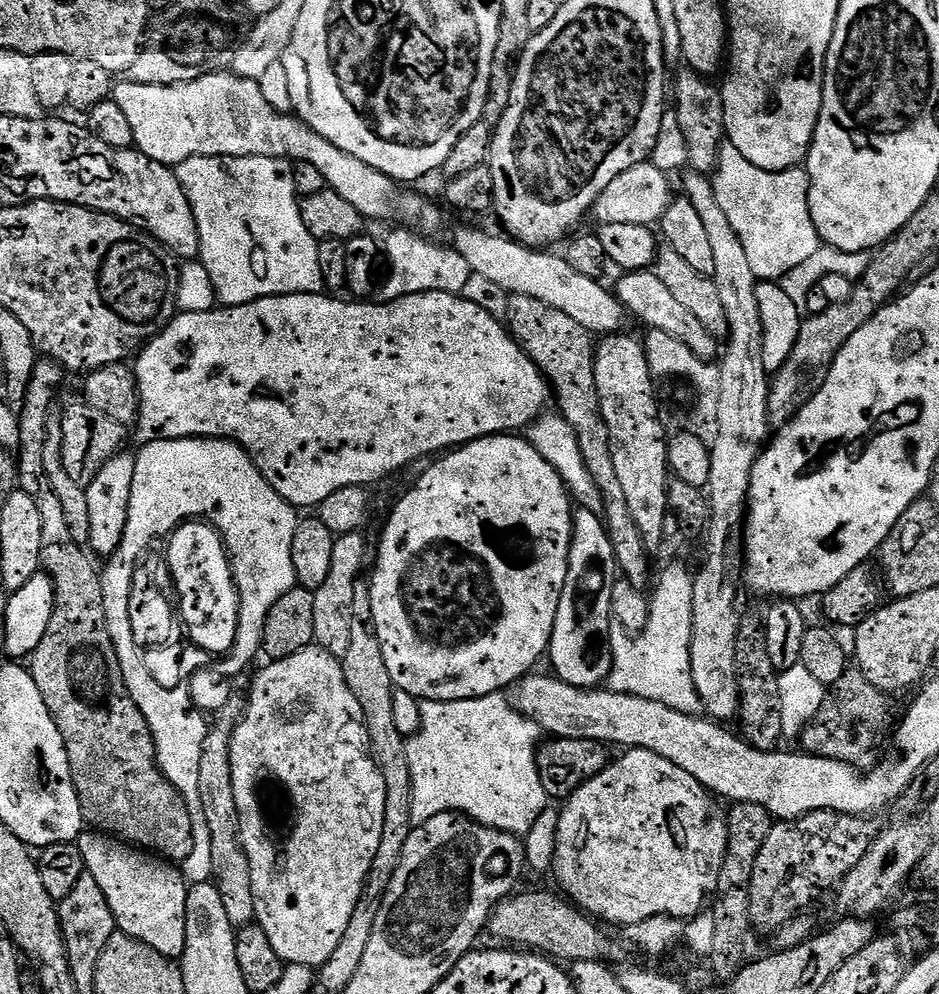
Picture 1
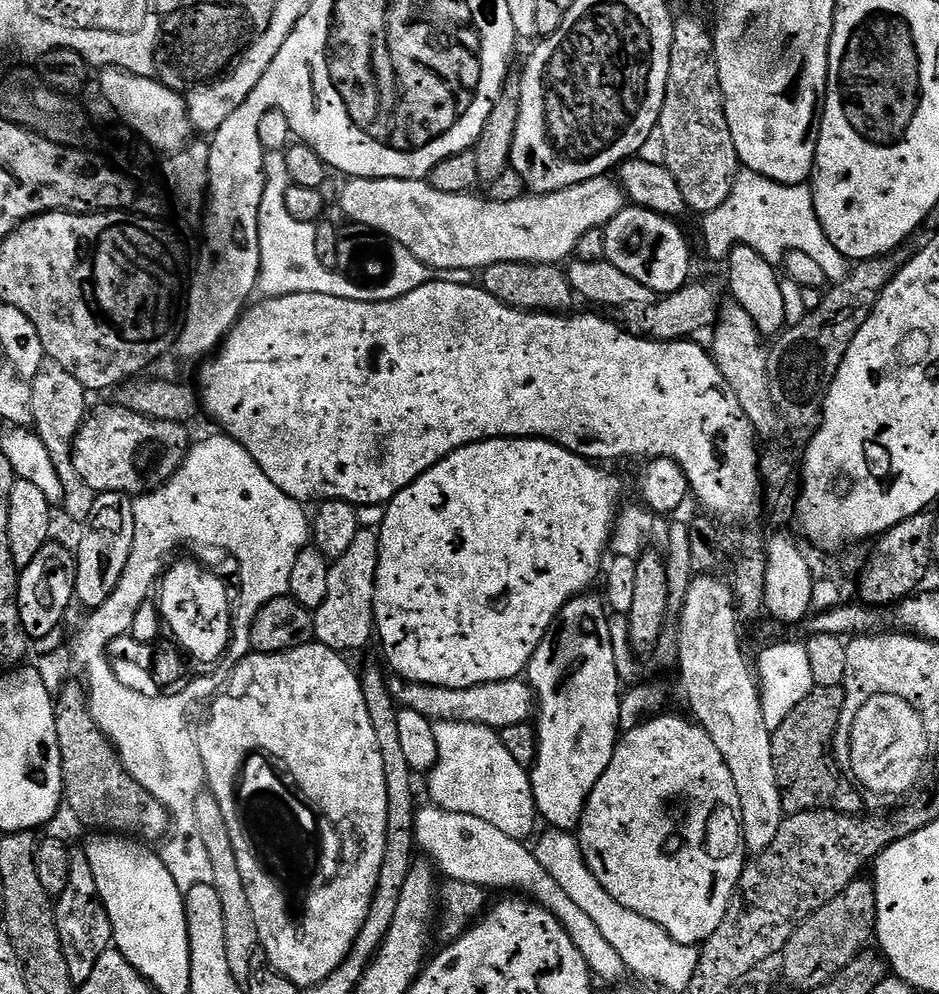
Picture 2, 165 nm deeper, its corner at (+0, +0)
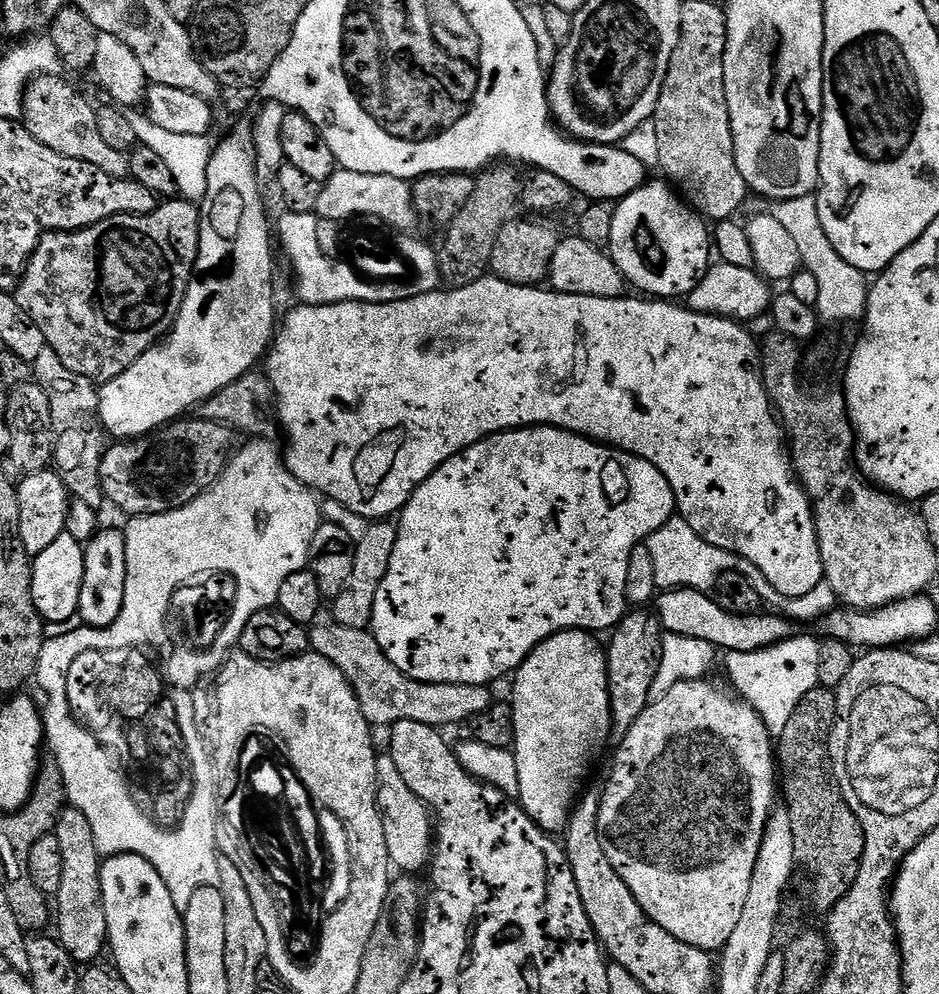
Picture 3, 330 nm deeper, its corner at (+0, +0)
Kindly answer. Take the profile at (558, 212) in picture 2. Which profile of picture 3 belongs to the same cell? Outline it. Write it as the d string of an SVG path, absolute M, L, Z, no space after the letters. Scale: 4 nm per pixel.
M337 169L321 187L315 215L319 219L345 222L354 216L380 218L387 227L402 232L411 231L418 221L418 213L413 206L411 185L392 175L360 174L357 171Z

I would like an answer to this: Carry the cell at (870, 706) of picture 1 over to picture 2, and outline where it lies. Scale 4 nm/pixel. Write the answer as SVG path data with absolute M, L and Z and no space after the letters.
M813 687L812 693L786 714L786 722L772 729L774 770L784 794L785 813L815 812L817 808L825 808L827 812L858 816L865 811L865 793L845 773L834 770L833 761L829 759L843 705L843 687Z

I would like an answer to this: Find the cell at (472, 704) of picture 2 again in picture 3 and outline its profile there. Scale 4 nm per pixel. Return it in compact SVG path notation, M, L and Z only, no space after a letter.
M335 622L317 623L310 632L310 648L322 658L334 662L350 682L362 706L362 714L373 726L391 726L398 722L422 722L437 730L447 724L467 725L478 714L491 708L494 697L482 684L439 684L418 682L382 654L382 646L372 637L368 628L351 628Z

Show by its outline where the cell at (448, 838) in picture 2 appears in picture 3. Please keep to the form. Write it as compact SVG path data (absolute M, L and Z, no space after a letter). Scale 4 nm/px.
M391 754L376 757L378 787L376 797L382 814L382 827L386 832L386 847L390 850L393 869L404 874L416 874L420 867L429 863L434 851L434 817L424 802L412 793L410 786L402 782L398 766L394 766Z

